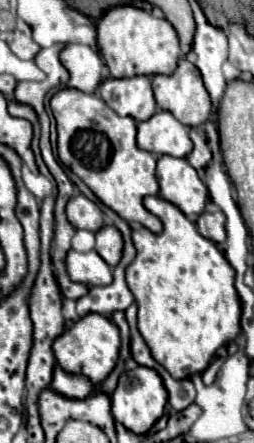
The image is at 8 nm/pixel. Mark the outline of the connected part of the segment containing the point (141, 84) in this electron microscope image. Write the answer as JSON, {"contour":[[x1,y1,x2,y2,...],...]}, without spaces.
{"contour":[[107,77,99,85,101,99,119,115,129,115,135,121,145,121,157,113,149,77,115,79]]}

